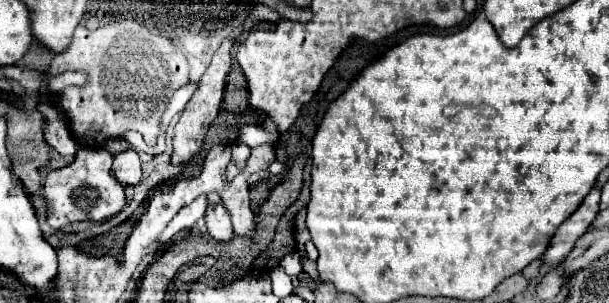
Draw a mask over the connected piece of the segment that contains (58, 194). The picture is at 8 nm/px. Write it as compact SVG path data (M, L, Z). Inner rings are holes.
M84 147L70 165L48 173L42 187L42 199L46 203L46 221L52 229L60 229L74 221L106 221L124 209L124 187L110 175L112 159L114 157L104 149Z

